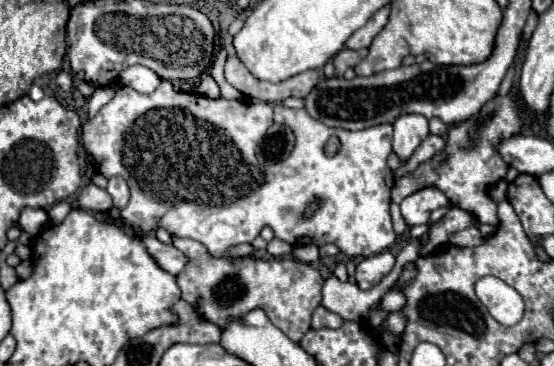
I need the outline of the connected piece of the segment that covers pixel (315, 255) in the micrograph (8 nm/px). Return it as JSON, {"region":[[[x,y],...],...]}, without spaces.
{"region":[[[315,244],[309,246],[297,246],[293,250],[293,256],[299,258],[301,262],[317,262],[319,260],[319,248]]]}

